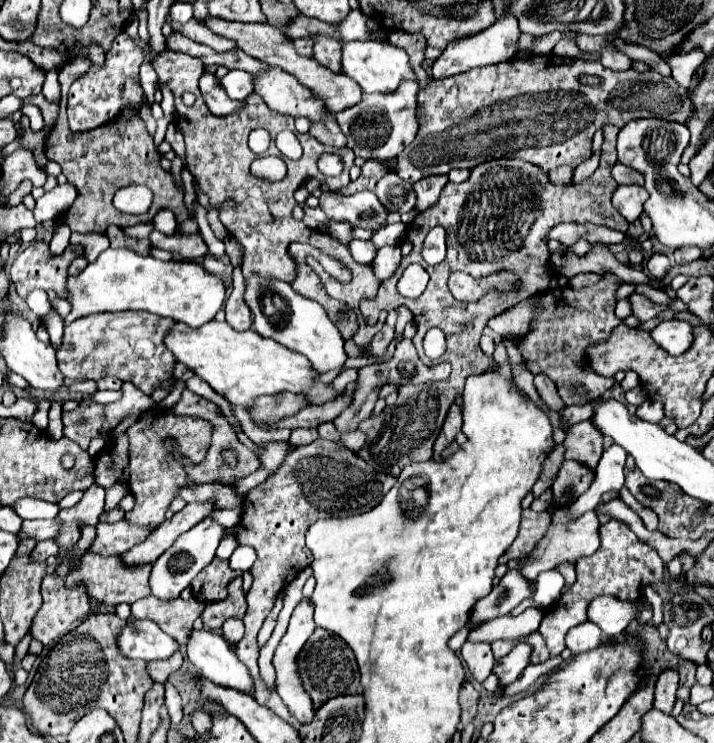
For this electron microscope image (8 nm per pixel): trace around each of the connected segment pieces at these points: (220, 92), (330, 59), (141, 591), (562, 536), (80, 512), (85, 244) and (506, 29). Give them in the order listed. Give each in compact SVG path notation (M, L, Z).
M203 73L201 81L199 81L199 89L201 89L201 93L205 97L205 103L207 103L207 107L213 115L219 115L219 117L231 115L233 111L237 111L243 105L241 101L229 99L225 89L221 85L217 85L217 81L211 73Z
M317 37L315 39L315 59L331 69L333 73L343 73L341 69L341 43L335 41L335 39L329 39L329 37Z
M89 553L85 555L79 571L75 571L75 577L69 575L69 583L85 583L89 595L93 599L97 599L99 603L105 605L121 605L121 603L135 603L143 597L149 597L149 573L151 573L151 565L137 565L137 567L127 567L121 559L121 555L97 555L97 553Z
M567 489L559 499L551 501L551 505L547 509L549 515L551 515L551 523L549 523L547 533L539 539L539 543L535 545L535 549L529 555L509 561L507 563L509 569L517 569L527 581L533 583L541 571L557 569L559 563L575 563L577 559L589 557L589 555L593 555L599 549L601 541L599 541L599 519L597 519L597 513L595 511L587 511L579 519L571 519L569 517L569 505L571 503L573 503L571 489Z
M91 485L85 493L83 499L79 501L79 505L65 509L59 513L59 519L63 519L65 523L65 531L61 531L61 535L55 539L59 547L71 547L77 539L79 539L79 525L97 525L99 523L99 515L103 513L103 505L105 505L105 489Z
M73 233L70 244L81 245L85 249L85 257L93 261L109 247L109 239L103 233Z
M505 7L503 17L499 17L491 27L487 27L475 35L453 39L443 49L441 57L433 63L431 75L433 75L433 79L445 79L445 77L465 73L465 71L475 69L475 67L487 67L487 65L497 65L497 63L509 61L509 59L513 59L515 53L519 53L519 45L517 45L519 35L521 35L521 29L519 29L517 17L511 13L511 7Z

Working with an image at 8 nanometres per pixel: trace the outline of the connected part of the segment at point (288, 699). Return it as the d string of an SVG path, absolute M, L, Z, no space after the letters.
M303 599L303 601L295 607L295 611L293 611L293 615L291 615L291 621L289 621L289 627L287 627L287 633L283 635L279 647L275 649L275 655L273 655L273 667L275 667L275 673L277 673L277 677L275 677L275 689L277 689L279 697L283 699L283 703L289 707L291 715L297 717L301 723L309 723L309 721L313 719L313 715L315 715L313 701L311 701L309 693L305 691L305 687L303 687L303 683L301 683L301 677L299 677L299 673L297 673L297 655L299 655L299 651L303 649L303 645L307 643L307 639L313 635L313 631L315 631L313 607L311 607L309 599Z

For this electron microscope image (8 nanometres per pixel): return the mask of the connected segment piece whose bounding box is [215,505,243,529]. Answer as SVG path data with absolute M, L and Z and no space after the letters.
M243 505L235 507L235 509L225 509L225 511L215 511L215 519L221 519L221 523L225 523L229 529L235 527L235 523L241 519L243 515Z

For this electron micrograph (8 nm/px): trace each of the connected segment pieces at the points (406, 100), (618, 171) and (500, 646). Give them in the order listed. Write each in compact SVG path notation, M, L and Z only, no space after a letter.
M401 83L401 87L395 93L389 95L363 95L361 103L339 111L335 115L341 131L347 137L349 149L357 157L363 159L383 159L389 161L397 155L397 151L403 151L415 135L417 135L417 119L415 119L415 109L417 109L417 83Z
M615 163L611 169L611 175L617 183L623 183L623 185L629 185L629 183L643 185L643 175L631 167L625 167L623 163Z
M499 639L499 641L493 641L491 647L493 647L493 655L495 659L501 659L503 655L507 655L511 651L511 647L515 647L517 641L511 641L511 639Z

